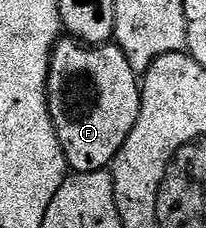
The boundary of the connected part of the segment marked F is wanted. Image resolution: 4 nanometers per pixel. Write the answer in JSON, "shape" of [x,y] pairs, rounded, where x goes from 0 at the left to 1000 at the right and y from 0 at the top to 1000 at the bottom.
{"shape":[[[291,167],[267,197],[238,285],[228,456],[286,632],[325,693],[330,737],[350,754],[515,750],[553,719],[626,583],[646,583],[646,548],[665,548],[665,513],[684,496],[689,421],[680,333],[626,285],[583,206],[553,197],[427,206],[374,171]]]}

